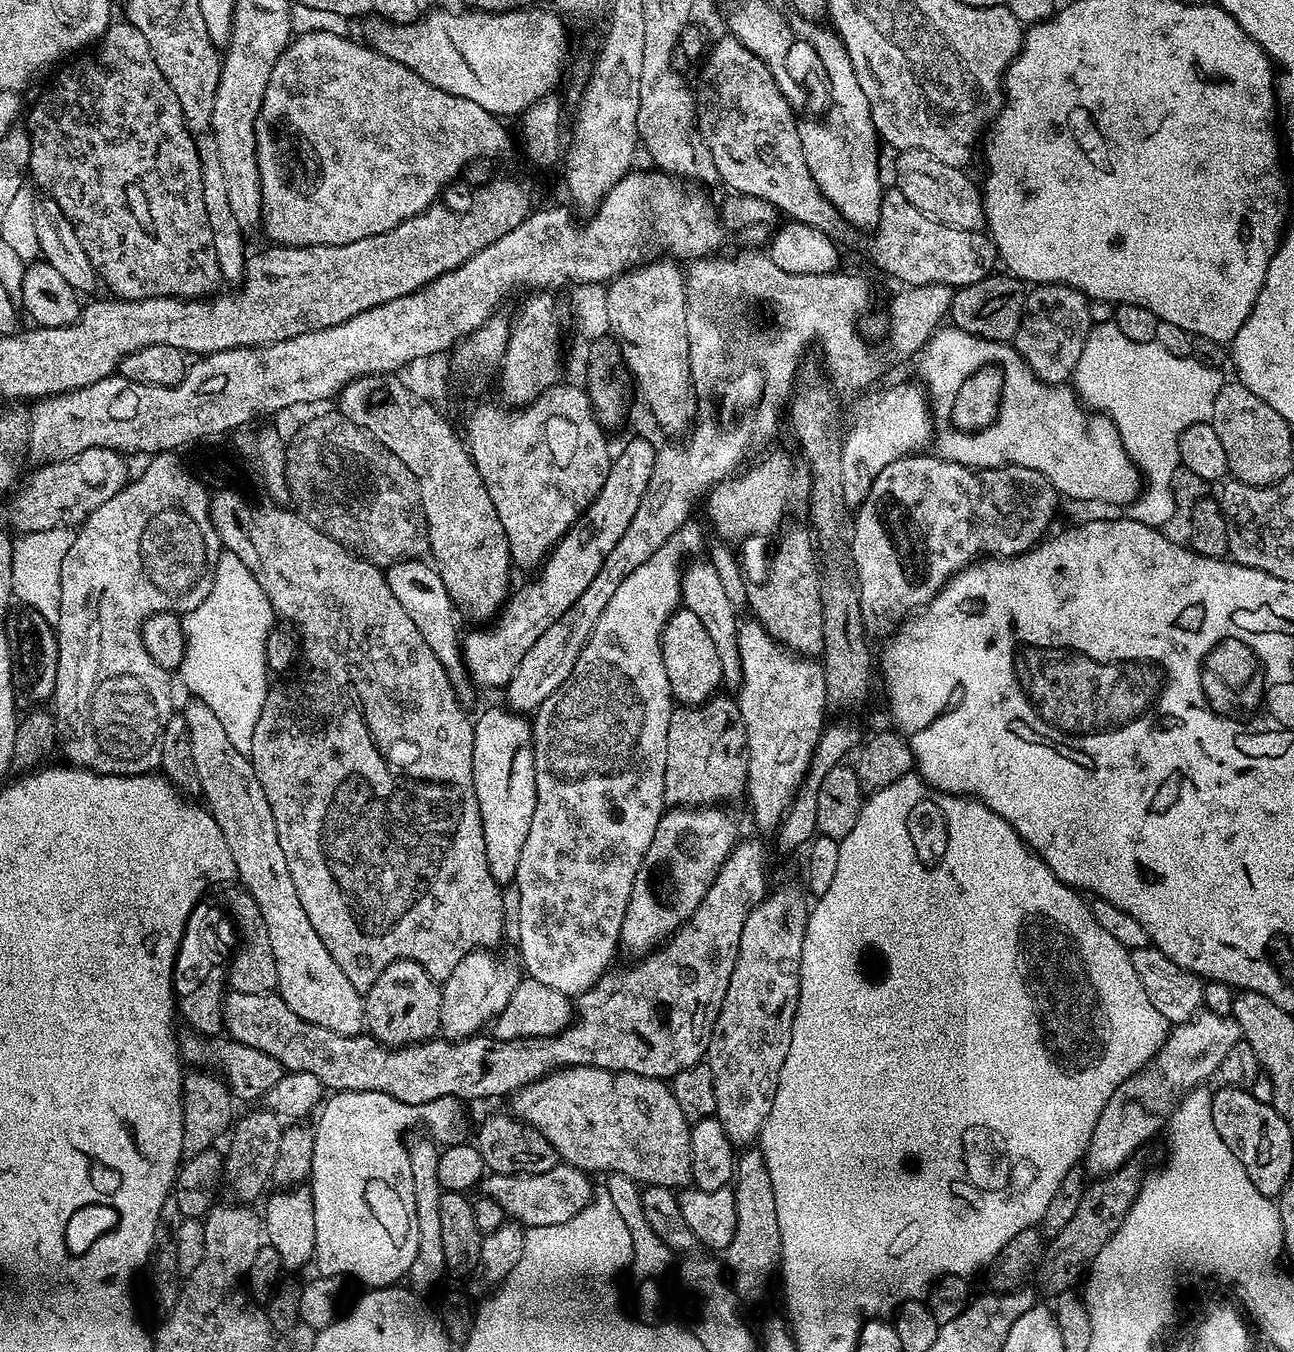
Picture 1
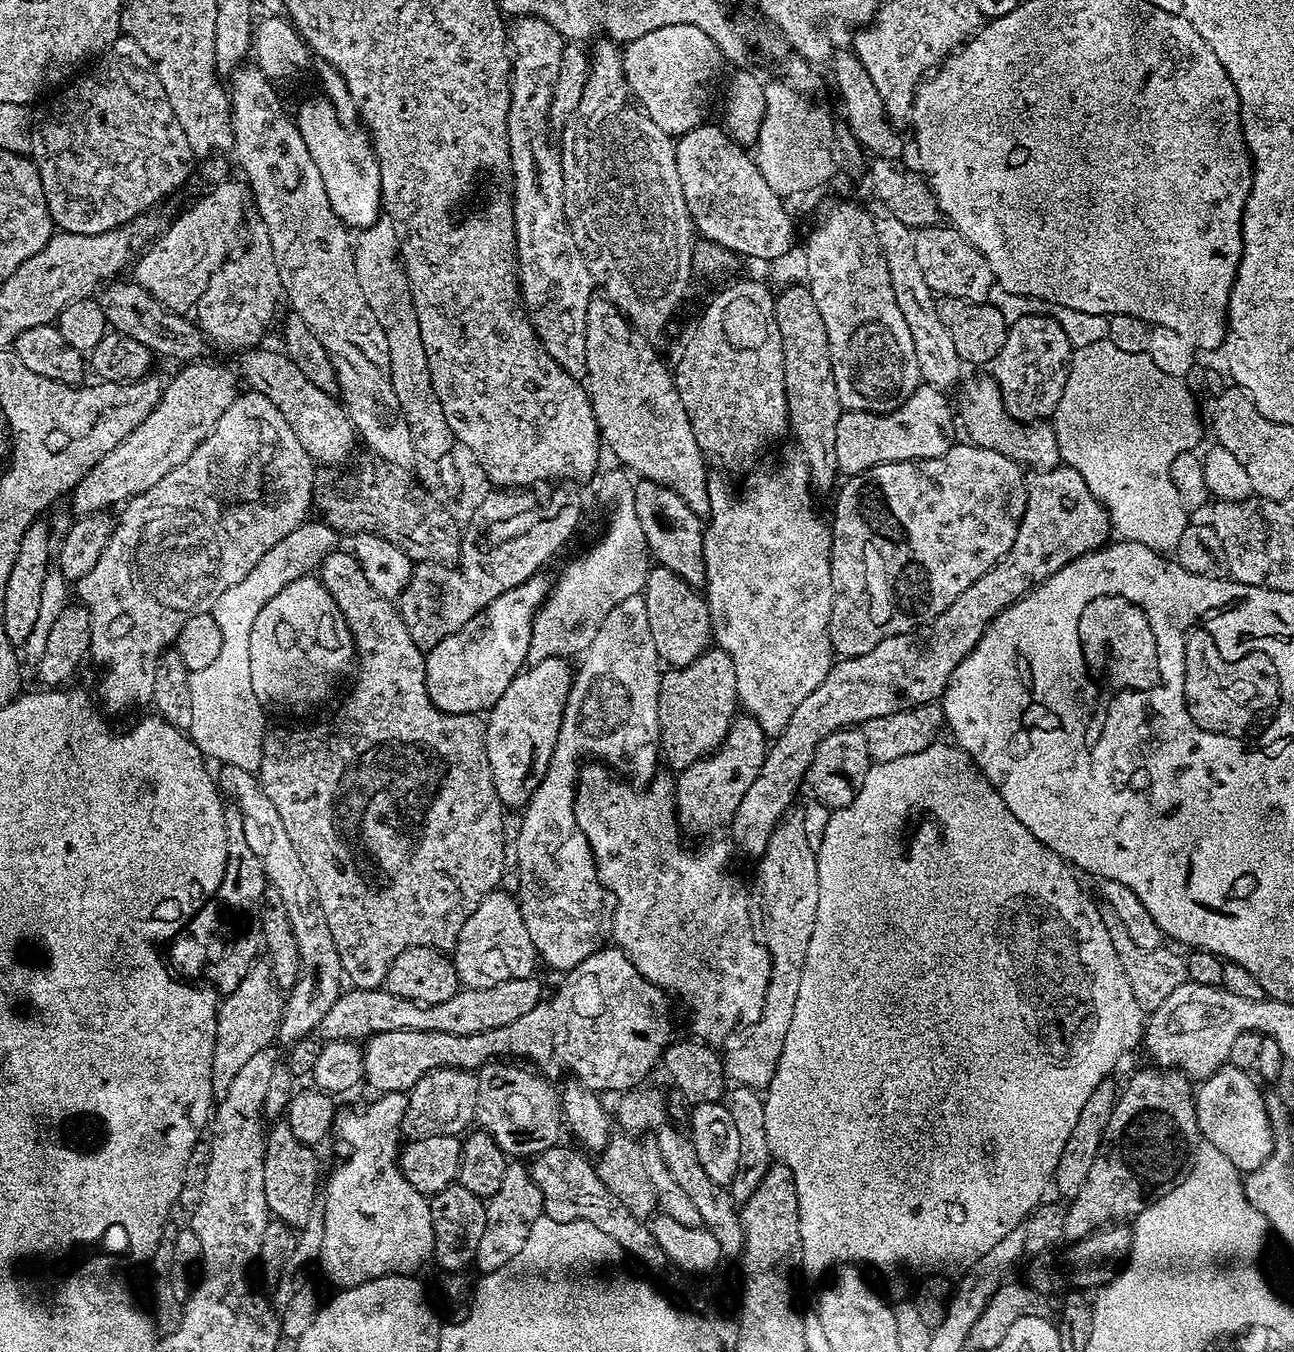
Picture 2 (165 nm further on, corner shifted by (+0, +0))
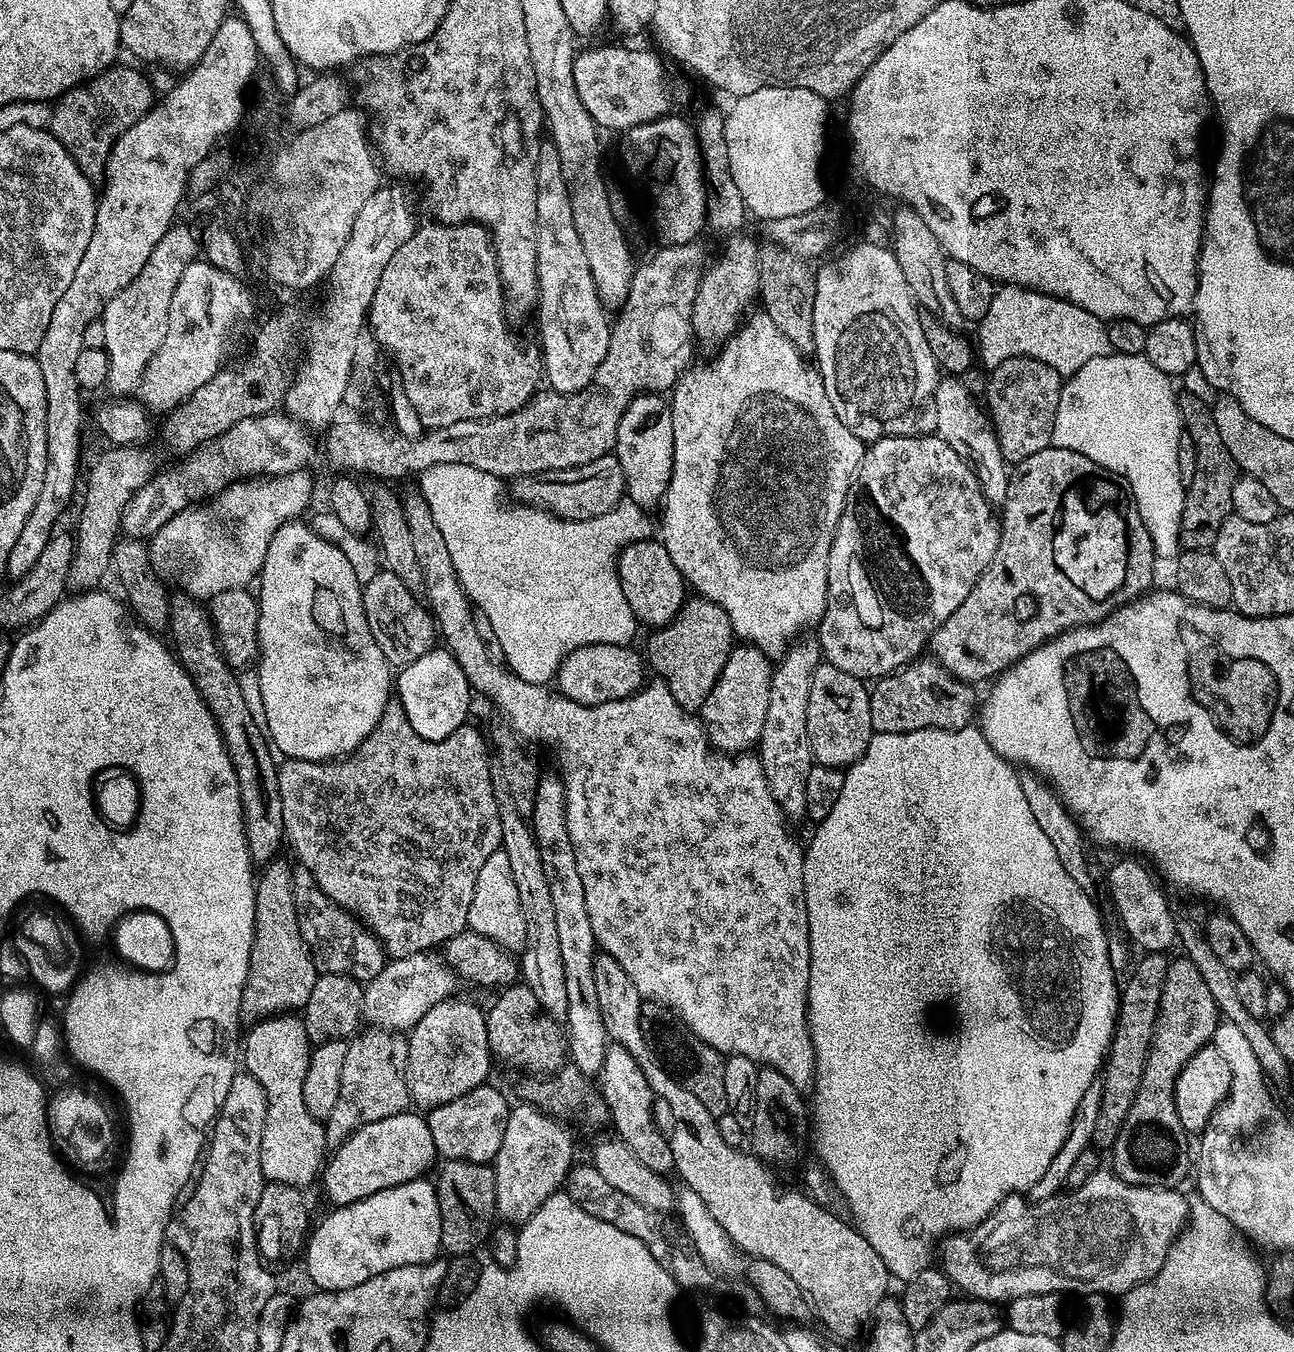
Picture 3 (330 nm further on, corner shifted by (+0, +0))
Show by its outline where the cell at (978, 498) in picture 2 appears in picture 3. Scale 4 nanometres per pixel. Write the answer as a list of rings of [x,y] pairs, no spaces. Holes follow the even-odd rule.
[[[887,436],[881,440],[871,441],[867,445],[860,467],[852,479],[848,496],[844,499],[842,518],[838,522],[838,530],[834,534],[834,542],[830,546],[830,562],[828,563],[828,601],[824,607],[824,617],[818,625],[818,639],[823,659],[827,663],[838,666],[838,670],[846,670],[846,674],[857,676],[859,680],[868,682],[873,678],[889,676],[906,664],[912,663],[921,655],[920,652],[929,647],[934,630],[966,602],[974,582],[990,566],[1000,541],[1000,521],[993,505],[989,504],[980,488],[972,465],[959,456],[940,436]]]

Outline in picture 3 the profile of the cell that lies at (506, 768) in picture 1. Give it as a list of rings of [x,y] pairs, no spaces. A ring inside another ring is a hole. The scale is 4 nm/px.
[[[623,644],[578,646],[578,650],[566,654],[566,658],[554,673],[554,684],[559,695],[579,704],[601,704],[621,700],[639,692],[646,683],[646,660],[634,649],[635,647]]]

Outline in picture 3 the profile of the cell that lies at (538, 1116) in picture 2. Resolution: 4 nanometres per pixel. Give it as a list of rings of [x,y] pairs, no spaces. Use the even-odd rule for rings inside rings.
[[[513,982],[486,1012],[489,1050],[498,1061],[505,1060],[528,1074],[551,1074],[566,1060],[566,1038],[552,1016],[544,1012],[538,999],[523,982]]]

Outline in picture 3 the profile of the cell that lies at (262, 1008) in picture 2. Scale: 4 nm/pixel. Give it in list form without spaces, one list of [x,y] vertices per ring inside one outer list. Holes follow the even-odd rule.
[[[283,858],[269,860],[263,865],[261,874],[256,880],[256,921],[254,922],[254,942],[250,950],[250,966],[246,986],[242,990],[242,1006],[240,1019],[245,1025],[257,1024],[270,1016],[279,1016],[289,1010],[303,1009],[310,998],[310,990],[314,990],[317,978],[316,964],[311,953],[303,942],[299,932],[299,918],[296,913],[296,899],[292,889],[292,868]]]

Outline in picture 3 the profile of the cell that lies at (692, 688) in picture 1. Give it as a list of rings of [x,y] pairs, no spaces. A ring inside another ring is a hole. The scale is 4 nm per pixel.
[[[649,538],[628,544],[616,558],[616,574],[622,594],[641,625],[649,624],[649,629],[655,630],[672,623],[686,599],[686,581],[659,539]]]

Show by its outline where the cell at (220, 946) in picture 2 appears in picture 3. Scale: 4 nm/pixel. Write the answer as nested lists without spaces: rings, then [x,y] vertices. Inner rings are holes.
[[[183,594],[173,595],[170,603],[172,609],[168,615],[168,632],[172,636],[176,659],[206,702],[226,746],[226,754],[230,754],[242,798],[248,853],[252,856],[253,865],[263,866],[269,860],[277,859],[279,852],[276,851],[280,843],[283,845],[286,840],[282,822],[282,794],[278,790],[280,769],[274,758],[270,758],[270,741],[266,733],[258,730],[258,725],[250,715],[250,706],[246,706],[246,698],[242,698],[240,676],[229,666],[224,653],[220,651],[209,609],[201,601]]]

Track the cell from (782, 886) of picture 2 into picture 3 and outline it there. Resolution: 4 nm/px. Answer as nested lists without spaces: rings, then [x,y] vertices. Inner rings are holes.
[[[797,639],[789,644],[772,670],[770,706],[766,706],[766,726],[758,745],[760,765],[766,774],[770,794],[785,817],[803,817],[806,813],[806,778],[814,766],[812,747],[806,734],[806,702],[810,702],[810,678],[822,663],[819,639]]]

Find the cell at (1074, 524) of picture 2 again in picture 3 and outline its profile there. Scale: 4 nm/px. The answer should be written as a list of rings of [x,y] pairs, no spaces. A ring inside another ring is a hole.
[[[1051,446],[1038,450],[1038,454],[1030,454],[1030,458],[1026,458],[1021,464],[1017,464],[1011,469],[1002,511],[1004,511],[1004,516],[1002,512],[999,517],[1000,541],[990,566],[986,566],[986,570],[976,579],[966,602],[962,602],[962,606],[958,606],[958,610],[954,610],[954,614],[950,614],[950,618],[946,618],[946,622],[942,626],[938,626],[938,630],[934,630],[930,641],[930,652],[934,659],[952,676],[969,682],[991,681],[1000,673],[1005,672],[1014,662],[1021,660],[1027,652],[1042,646],[1047,640],[1061,636],[1071,628],[1080,628],[1084,624],[1097,624],[1099,620],[1105,620],[1114,609],[1145,595],[1153,587],[1152,571],[1155,570],[1156,563],[1158,563],[1152,539],[1142,522],[1142,514],[1138,514],[1138,506],[1132,492],[1128,489],[1128,484],[1118,474],[1114,474],[1110,470],[1098,466],[1090,458],[1086,458],[1086,454]],[[1063,536],[1064,568],[1056,561],[1056,540],[1062,539]]]

